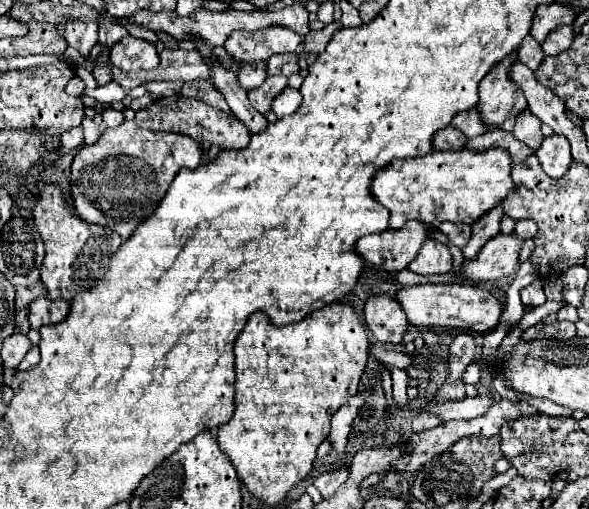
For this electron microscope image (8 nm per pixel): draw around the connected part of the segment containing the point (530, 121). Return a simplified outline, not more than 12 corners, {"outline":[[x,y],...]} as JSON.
{"outline":[[526,107],[516,117],[514,137],[534,151],[542,143],[540,121]]}

